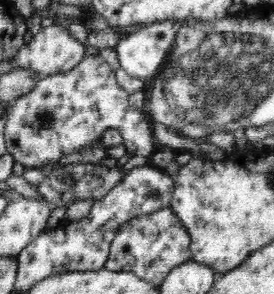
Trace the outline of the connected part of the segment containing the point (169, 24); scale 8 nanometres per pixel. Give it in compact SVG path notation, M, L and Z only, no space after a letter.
M177 21L155 22L120 38L114 47L120 67L142 81L157 76L180 27Z

